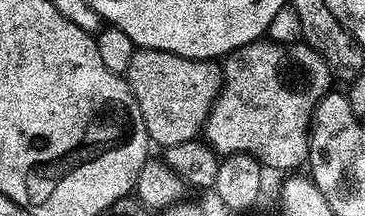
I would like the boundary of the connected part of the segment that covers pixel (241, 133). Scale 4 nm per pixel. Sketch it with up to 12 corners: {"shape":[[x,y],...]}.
{"shape":[[251,41],[222,62],[205,141],[271,169],[309,157],[332,88],[306,43]]}

